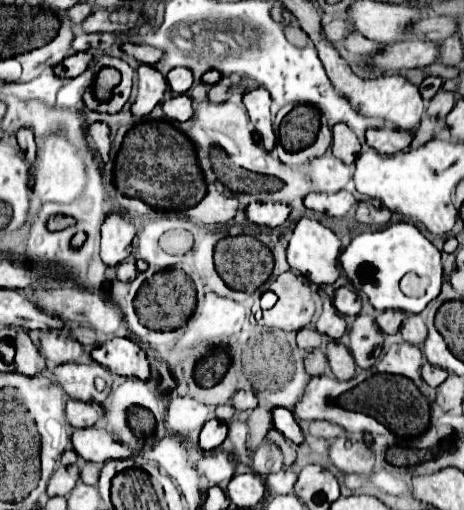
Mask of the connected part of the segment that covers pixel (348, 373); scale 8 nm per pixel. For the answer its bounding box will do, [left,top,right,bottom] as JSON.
[328,341,356,381]

